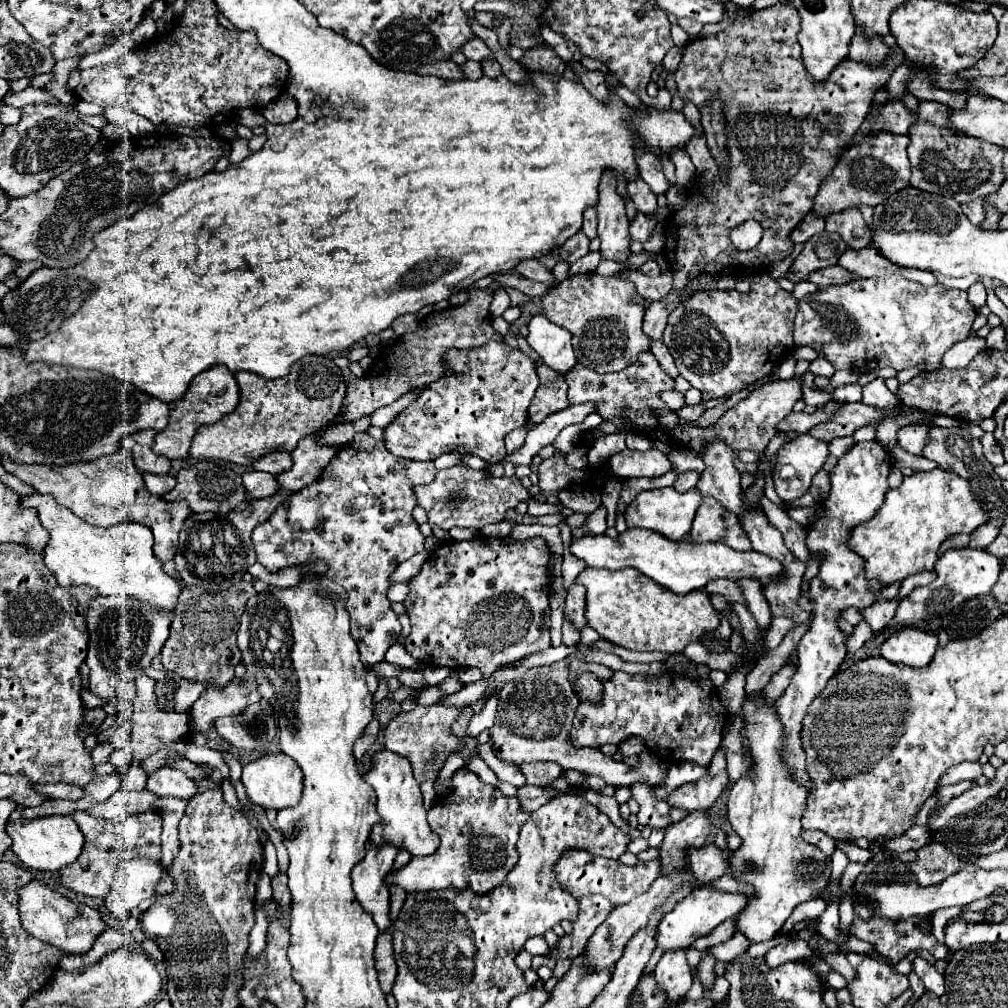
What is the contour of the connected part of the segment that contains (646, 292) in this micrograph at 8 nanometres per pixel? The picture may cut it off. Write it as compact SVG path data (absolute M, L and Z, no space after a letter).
M626 268L626 270L622 270L622 274L626 278L630 278L632 282L636 282L636 290L646 300L662 300L672 290L672 282L674 282L672 272L666 272L666 274L660 274L660 276L652 278L652 276L638 274L636 268Z

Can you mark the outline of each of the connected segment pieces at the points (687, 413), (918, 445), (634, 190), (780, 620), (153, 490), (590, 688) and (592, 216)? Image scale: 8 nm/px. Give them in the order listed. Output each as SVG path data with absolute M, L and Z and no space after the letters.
M700 402L700 404L694 404L694 406L684 406L680 410L680 416L684 420L688 420L688 422L694 422L694 420L698 420L704 414L704 410L706 410L706 406L704 406L704 402Z
M910 424L898 430L898 444L912 452L922 454L922 448L930 442L930 426L928 424Z
M642 178L628 180L626 190L628 190L628 196L634 200L638 212L650 214L656 210L656 196L652 194L650 186L646 186L646 182L642 182Z
M776 616L774 622L772 622L772 630L770 630L770 634L766 636L766 644L768 644L768 648L776 648L776 646L782 642L782 638L786 636L786 632L792 630L794 626L796 626L796 622L794 622L792 618Z
M144 474L144 484L146 484L146 490L148 494L154 494L154 496L164 496L166 492L172 490L174 486L174 478L164 474L164 476L156 476L156 474Z
M590 672L582 674L576 680L576 688L578 688L578 696L580 700L598 700L602 694L602 684L598 682L598 678Z
M588 206L584 210L584 224L582 224L582 230L588 238L594 238L596 236L596 208L594 206Z

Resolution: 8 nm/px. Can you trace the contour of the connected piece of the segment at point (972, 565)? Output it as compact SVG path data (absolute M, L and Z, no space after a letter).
M964 548L964 550L948 550L948 552L944 552L938 558L934 570L936 570L936 580L932 584L928 584L928 586L914 588L904 600L900 600L898 610L896 610L896 614L894 614L894 618L892 618L892 622L888 626L896 626L896 624L912 626L916 622L936 620L938 616L944 614L944 608L952 610L954 606L958 606L960 602L964 602L968 598L988 594L992 590L992 586L998 582L1002 562L998 558L994 558L992 554L984 552L984 550Z

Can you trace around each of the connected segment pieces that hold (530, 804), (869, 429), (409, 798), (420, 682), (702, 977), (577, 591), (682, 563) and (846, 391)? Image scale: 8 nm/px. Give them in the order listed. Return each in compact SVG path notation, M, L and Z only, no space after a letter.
M530 784L518 788L518 794L516 794L516 796L518 796L518 800L520 800L520 810L522 810L522 812L536 810L536 808L542 806L546 800L550 800L550 796L544 796L544 794L540 792L540 788L530 786Z
M873 420L870 424L867 424L855 431L852 435L854 441L857 443L875 439L877 425L878 422Z
M380 750L372 754L370 760L370 772L366 772L364 782L368 782L378 798L376 812L380 816L380 822L374 824L370 832L372 844L390 842L396 848L408 850L412 856L426 856L434 854L438 848L438 836L430 830L426 822L426 808L422 804L422 792L420 782L414 778L412 764L408 758L392 752L392 750Z
M404 670L398 680L408 686L408 688L424 688L424 678L422 678L422 672L420 670Z
M704 950L702 952L702 958L696 966L696 976L700 980L700 984L704 986L704 990L712 988L714 980L716 980L716 974L714 974L714 964L716 964L716 958L710 954L710 950Z
M572 584L568 588L566 596L566 606L564 606L564 618L580 632L586 626L584 618L584 590L578 584Z
M628 528L616 540L606 534L584 534L580 538L570 540L570 554L584 560L590 568L604 568L604 570L622 570L634 568L644 576L652 578L660 586L672 590L674 594L688 594L690 590L702 590L714 578L762 578L762 584L778 578L782 574L782 566L764 554L754 550L736 552L726 544L710 542L710 544L694 544L688 540L668 540L658 532L642 530L642 528Z
M856 382L856 384L844 384L844 386L838 386L834 392L832 392L832 400L836 402L856 402L856 400L862 400L862 386Z

